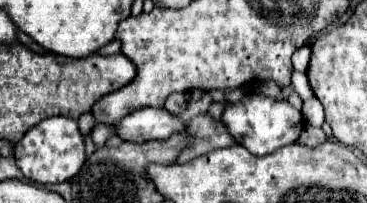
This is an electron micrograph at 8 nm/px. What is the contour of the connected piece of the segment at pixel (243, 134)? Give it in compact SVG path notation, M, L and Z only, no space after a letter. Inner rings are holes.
M256 93L246 95L242 103L228 103L222 113L222 123L228 127L230 135L254 155L268 155L284 145L296 143L304 129L302 113L288 101L276 101L272 97Z

